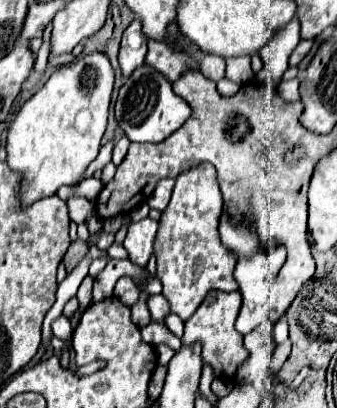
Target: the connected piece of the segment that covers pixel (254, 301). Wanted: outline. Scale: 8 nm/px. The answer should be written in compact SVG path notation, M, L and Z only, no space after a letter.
M279 245L275 249L257 249L257 253L253 257L241 259L237 263L237 267L235 267L235 279L237 279L239 291L243 295L243 307L241 307L241 313L239 313L237 323L235 323L235 329L239 333L245 335L245 333L253 331L265 317L269 319L269 313L273 309L271 307L273 303L271 303L271 293L269 291L271 291L273 281L277 279L277 273L279 273L283 261L285 261L285 249L283 249L283 245Z

